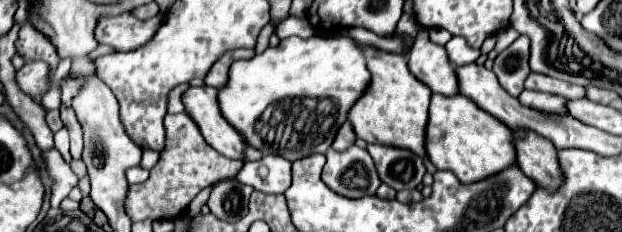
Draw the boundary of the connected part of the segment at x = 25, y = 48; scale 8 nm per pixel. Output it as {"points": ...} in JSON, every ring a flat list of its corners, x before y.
{"points":[[24,22,20,28,20,36,16,40,16,50,18,54,26,60,44,60,50,64,52,70,56,70,60,58,54,50,54,44,50,38,46,38,46,34,42,34,36,26,32,26,30,22]]}

